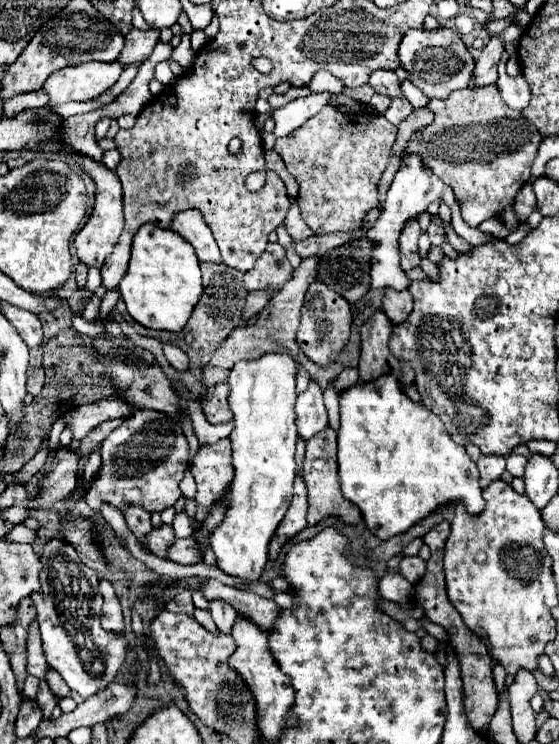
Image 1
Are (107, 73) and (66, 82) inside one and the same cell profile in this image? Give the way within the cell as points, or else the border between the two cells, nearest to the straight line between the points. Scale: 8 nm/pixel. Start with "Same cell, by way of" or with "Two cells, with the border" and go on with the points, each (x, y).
Same cell, by way of (86, 83)

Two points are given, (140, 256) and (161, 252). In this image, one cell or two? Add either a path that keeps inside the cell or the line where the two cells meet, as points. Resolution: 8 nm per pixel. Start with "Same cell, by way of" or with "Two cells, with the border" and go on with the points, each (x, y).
Same cell, by way of (157, 256)

